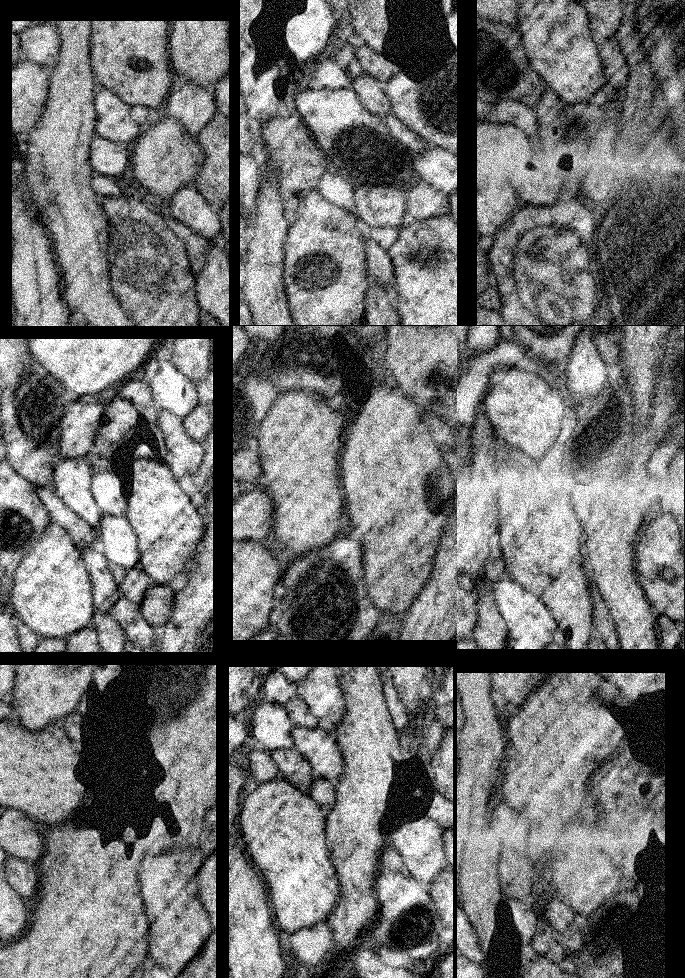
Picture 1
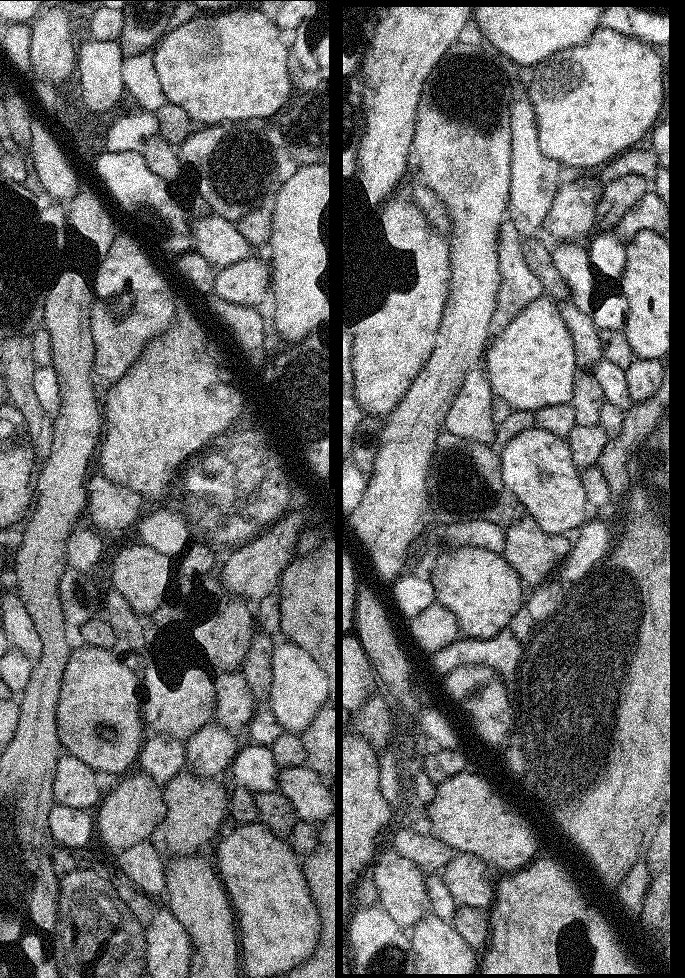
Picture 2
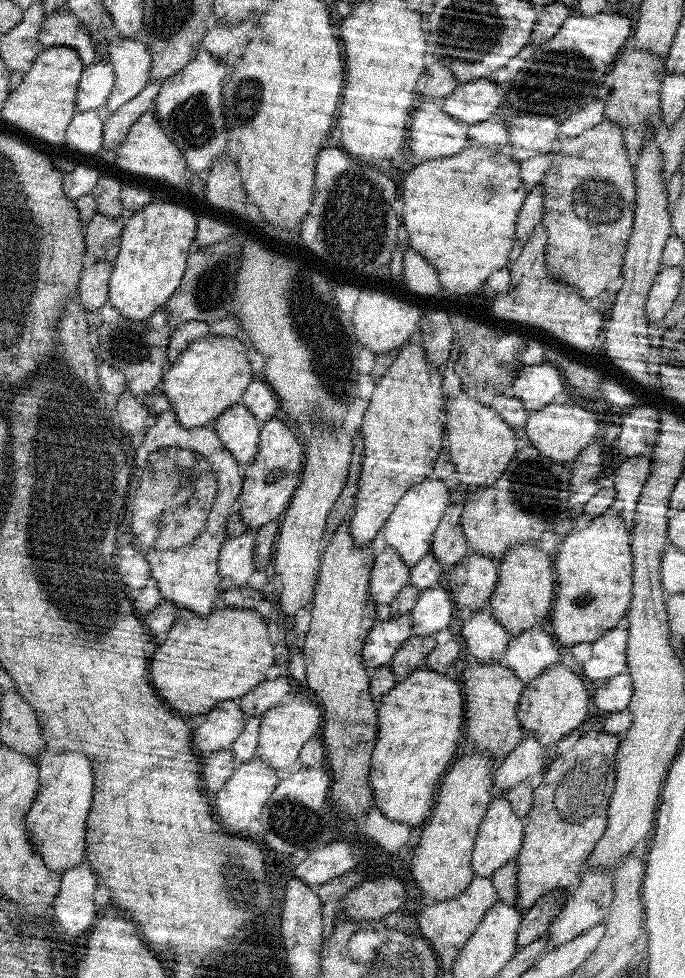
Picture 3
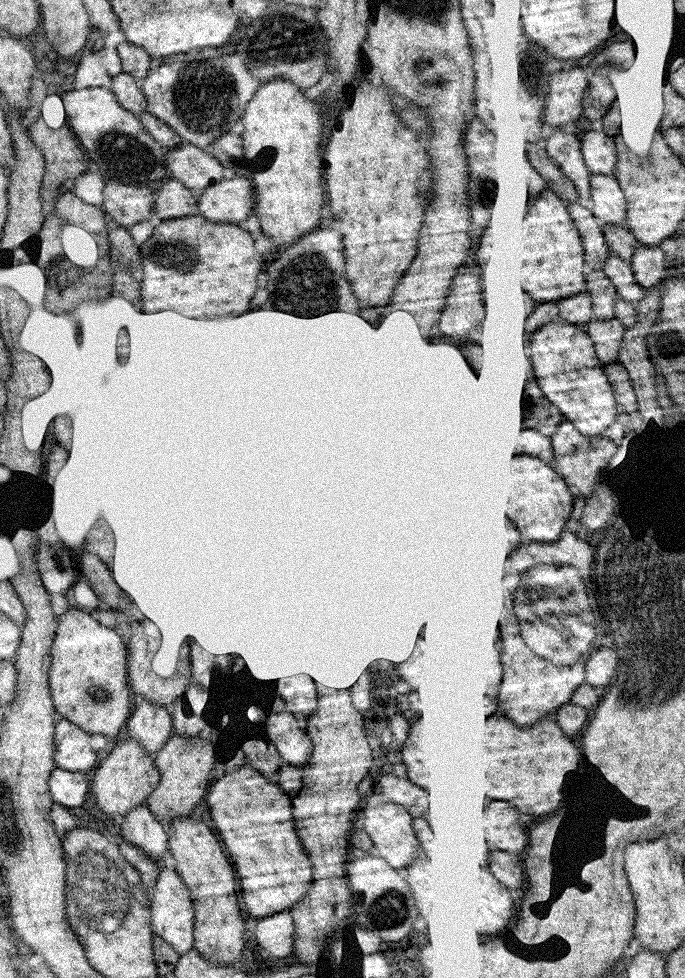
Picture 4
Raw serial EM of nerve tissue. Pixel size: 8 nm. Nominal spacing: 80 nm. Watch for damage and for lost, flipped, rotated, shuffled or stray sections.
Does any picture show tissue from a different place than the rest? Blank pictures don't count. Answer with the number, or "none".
none

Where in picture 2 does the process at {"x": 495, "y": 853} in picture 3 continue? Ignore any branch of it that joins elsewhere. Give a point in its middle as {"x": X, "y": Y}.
{"x": 170, "y": 948}

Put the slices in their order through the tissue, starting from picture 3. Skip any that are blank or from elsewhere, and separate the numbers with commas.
3, 1, 4, 2

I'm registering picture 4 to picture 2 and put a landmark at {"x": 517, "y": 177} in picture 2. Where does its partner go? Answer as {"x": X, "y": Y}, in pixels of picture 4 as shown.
{"x": 482, "y": 77}

